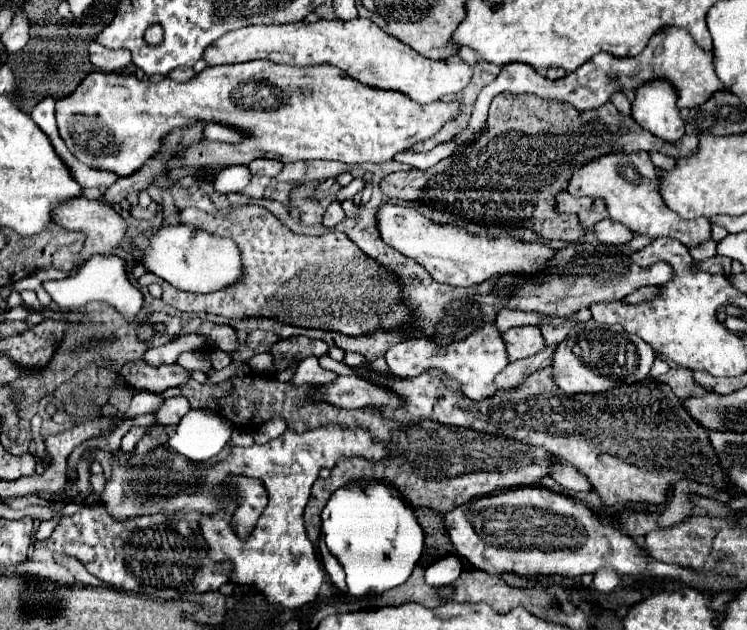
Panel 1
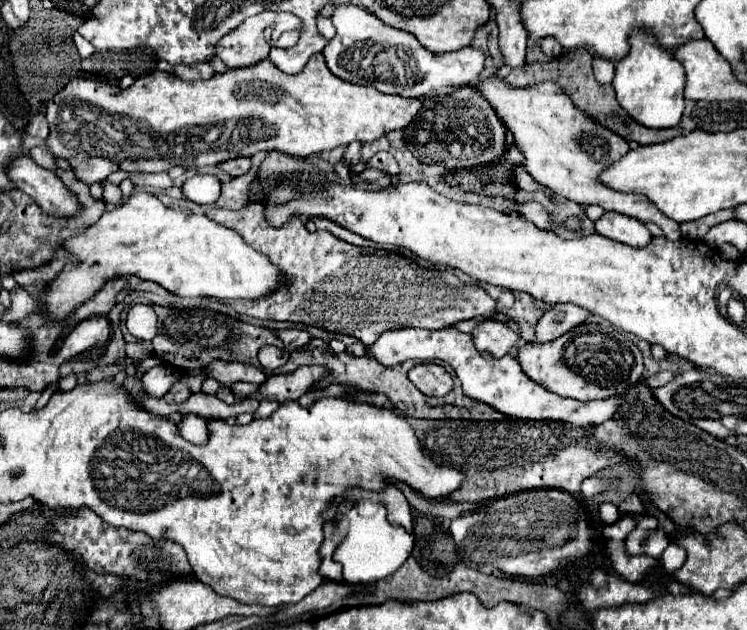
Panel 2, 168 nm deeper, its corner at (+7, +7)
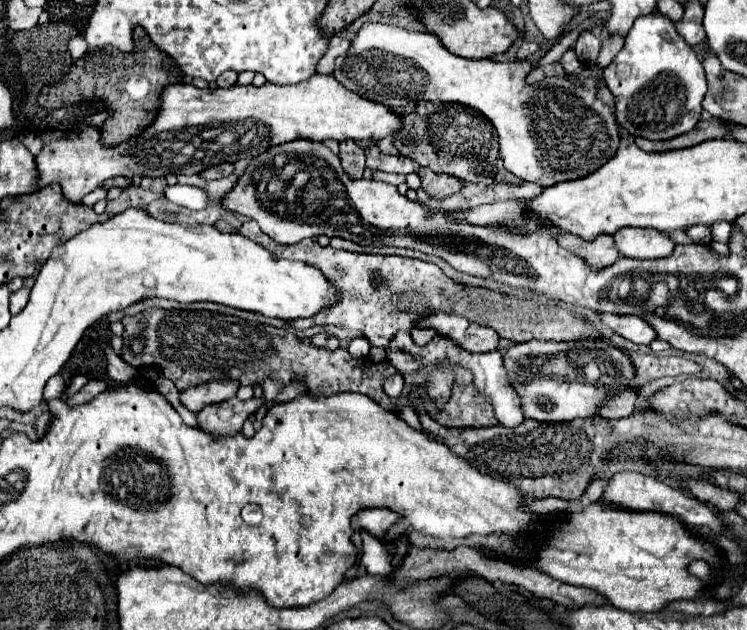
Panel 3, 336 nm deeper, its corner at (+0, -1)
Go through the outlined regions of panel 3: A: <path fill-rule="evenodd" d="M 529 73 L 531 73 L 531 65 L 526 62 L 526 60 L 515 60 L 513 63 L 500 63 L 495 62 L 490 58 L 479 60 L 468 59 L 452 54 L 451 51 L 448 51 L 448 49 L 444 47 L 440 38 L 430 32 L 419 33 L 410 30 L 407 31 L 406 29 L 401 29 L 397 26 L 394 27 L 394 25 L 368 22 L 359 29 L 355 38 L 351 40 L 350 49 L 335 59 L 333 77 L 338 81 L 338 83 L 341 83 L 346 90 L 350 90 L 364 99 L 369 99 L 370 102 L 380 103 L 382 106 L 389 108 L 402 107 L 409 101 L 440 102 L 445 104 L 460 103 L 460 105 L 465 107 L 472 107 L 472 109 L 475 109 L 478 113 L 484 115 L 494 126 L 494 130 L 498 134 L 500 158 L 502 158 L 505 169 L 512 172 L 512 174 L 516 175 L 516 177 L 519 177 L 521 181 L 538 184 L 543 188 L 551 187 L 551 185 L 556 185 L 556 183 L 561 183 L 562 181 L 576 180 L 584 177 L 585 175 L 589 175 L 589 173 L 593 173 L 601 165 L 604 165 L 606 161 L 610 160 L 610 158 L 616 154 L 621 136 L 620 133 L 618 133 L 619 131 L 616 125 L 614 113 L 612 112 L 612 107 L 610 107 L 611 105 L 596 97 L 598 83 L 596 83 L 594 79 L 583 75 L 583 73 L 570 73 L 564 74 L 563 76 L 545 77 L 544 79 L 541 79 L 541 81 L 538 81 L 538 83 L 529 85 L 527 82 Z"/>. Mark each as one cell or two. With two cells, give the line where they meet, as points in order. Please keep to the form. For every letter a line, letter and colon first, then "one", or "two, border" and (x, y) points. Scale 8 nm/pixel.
A: one

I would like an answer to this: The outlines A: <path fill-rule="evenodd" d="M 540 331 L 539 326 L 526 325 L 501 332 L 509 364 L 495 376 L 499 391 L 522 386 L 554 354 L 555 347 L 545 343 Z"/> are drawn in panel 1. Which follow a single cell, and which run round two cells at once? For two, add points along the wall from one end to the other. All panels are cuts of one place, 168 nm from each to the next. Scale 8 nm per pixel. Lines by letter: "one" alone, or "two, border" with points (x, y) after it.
A: two, border (547, 345), (528, 357), (516, 359), (509, 363)

